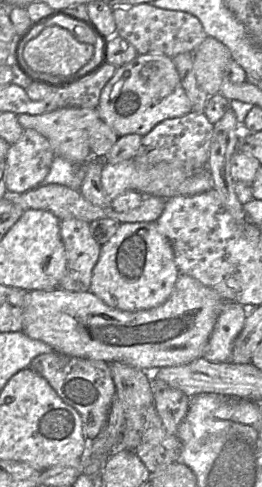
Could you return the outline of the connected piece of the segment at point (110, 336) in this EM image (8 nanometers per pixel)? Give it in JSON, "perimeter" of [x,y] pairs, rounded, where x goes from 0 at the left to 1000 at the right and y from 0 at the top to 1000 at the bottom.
{"perimeter":[[[687,563],[656,604],[622,624],[511,641],[420,630],[344,598],[271,600],[233,591],[126,595],[95,606],[84,682],[244,729],[412,747],[450,743],[580,766],[618,754],[683,752],[771,735],[851,622],[828,598],[706,563]]]}

